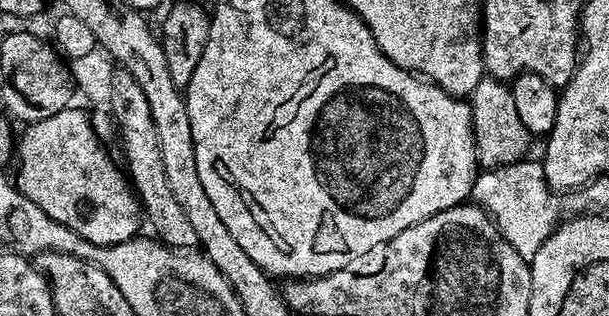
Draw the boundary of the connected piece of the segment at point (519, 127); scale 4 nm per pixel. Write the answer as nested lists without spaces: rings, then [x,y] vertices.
[[[483,76],[480,84],[476,84],[476,88],[468,95],[468,101],[474,121],[474,143],[476,144],[479,163],[483,167],[493,168],[523,161],[527,157],[526,149],[532,142],[532,136],[526,131],[523,122],[520,121],[520,115],[516,112],[516,100],[512,100],[510,86],[505,81]]]

